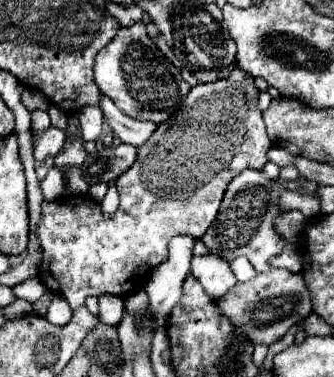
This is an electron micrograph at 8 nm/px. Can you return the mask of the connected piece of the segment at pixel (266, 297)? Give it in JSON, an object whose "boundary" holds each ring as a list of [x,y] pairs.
{"boundary":[[[273,269],[269,273],[261,273],[247,283],[237,283],[227,295],[217,299],[221,313],[229,317],[233,325],[237,325],[253,343],[271,345],[281,339],[291,325],[305,319],[311,313],[313,301],[311,291],[303,279],[303,273],[291,273],[287,269]]]}

